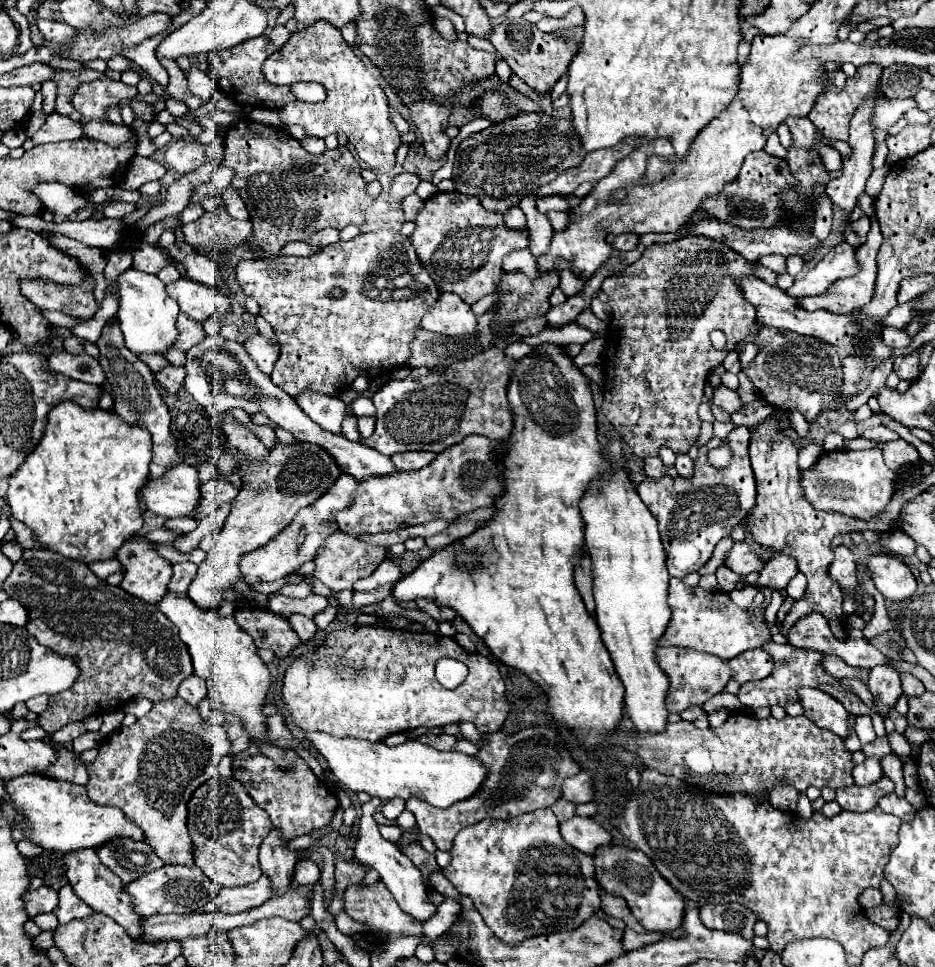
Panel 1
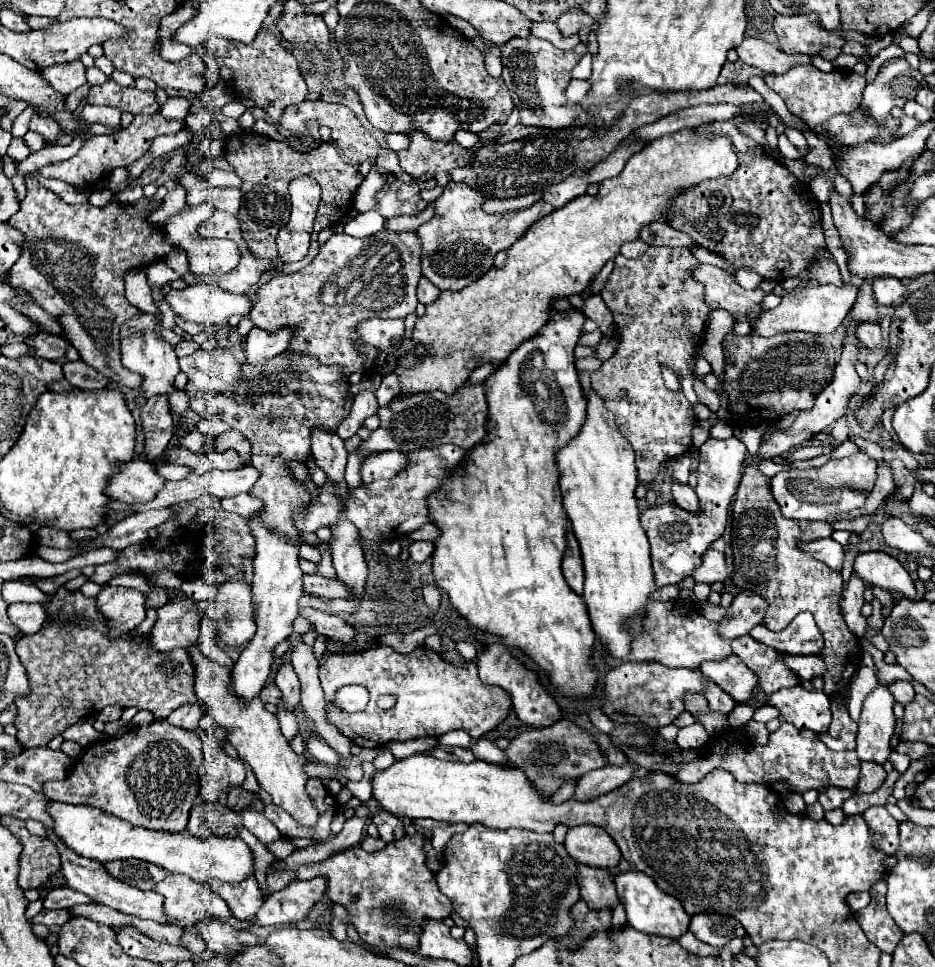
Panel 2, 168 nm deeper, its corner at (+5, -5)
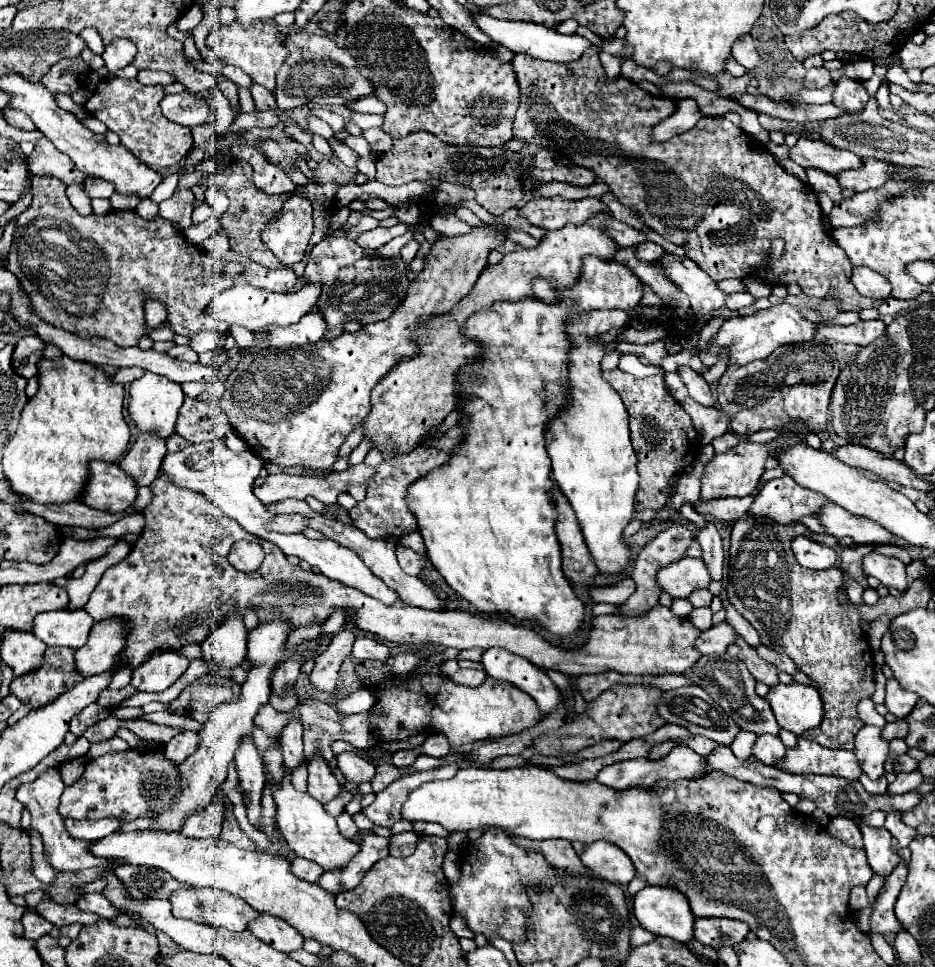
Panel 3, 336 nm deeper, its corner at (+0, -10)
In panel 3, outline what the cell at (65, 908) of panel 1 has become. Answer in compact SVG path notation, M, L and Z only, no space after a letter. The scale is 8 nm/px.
M26 911L22 915L22 927L24 927L24 937L26 939L40 939L42 935L46 935L54 929L54 925L50 921L46 921L44 917L40 917L34 911Z

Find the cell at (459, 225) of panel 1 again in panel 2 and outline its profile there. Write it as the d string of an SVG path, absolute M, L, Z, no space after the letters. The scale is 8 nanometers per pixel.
M449 182L443 194L435 200L435 218L419 226L419 236L423 244L421 268L423 276L429 278L439 290L463 290L471 282L485 274L493 266L493 258L499 250L509 248L519 240L531 224L553 212L553 206L539 200L529 208L511 210L507 214L485 214L481 210L483 196L477 194L467 184Z

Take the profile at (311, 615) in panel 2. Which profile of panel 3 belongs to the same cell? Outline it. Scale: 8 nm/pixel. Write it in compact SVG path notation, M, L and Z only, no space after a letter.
M360 633L360 635L356 637L356 643L354 643L354 647L352 647L352 653L354 653L354 657L356 657L358 661L372 661L372 659L386 661L388 655L390 655L390 649L388 649L388 645L380 643L378 639Z

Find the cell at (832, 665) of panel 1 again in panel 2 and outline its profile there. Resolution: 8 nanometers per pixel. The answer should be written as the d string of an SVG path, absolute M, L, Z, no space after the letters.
M783 654L783 662L793 670L797 676L811 680L815 676L825 674L825 662L819 656L799 656L799 654Z

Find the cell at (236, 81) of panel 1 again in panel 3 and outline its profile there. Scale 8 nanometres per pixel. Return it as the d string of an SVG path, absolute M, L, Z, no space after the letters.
M240 23L232 25L220 25L212 28L206 38L206 45L220 57L222 63L240 67L244 73L252 77L254 83L264 85L266 89L274 91L276 87L276 73L282 67L282 63L288 57L288 49L284 45L284 33L274 23L256 23L252 31L244 31Z

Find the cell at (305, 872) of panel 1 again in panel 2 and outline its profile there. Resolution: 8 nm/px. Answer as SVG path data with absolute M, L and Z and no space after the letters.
M417 830L413 836L405 834L401 840L387 844L383 850L365 852L359 846L347 848L311 866L299 866L297 878L311 880L317 874L328 878L328 898L347 908L353 926L363 942L379 950L409 950L419 948L419 924L423 918L443 920L451 916L451 902L437 888L435 874L427 868L425 840L431 840L431 830Z

